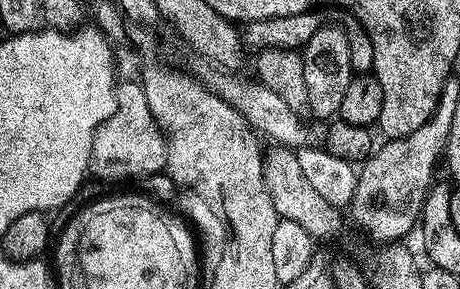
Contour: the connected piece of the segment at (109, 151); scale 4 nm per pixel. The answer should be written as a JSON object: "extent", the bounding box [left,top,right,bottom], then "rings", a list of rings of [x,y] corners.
{"extent":[91,82,166,180],"rings":[[[119,82],[117,89],[118,108],[95,129],[91,139],[93,170],[98,170],[103,180],[118,179],[121,175],[154,175],[157,171],[161,172],[166,166],[166,136],[152,115],[152,109],[148,109],[141,82]]]}

